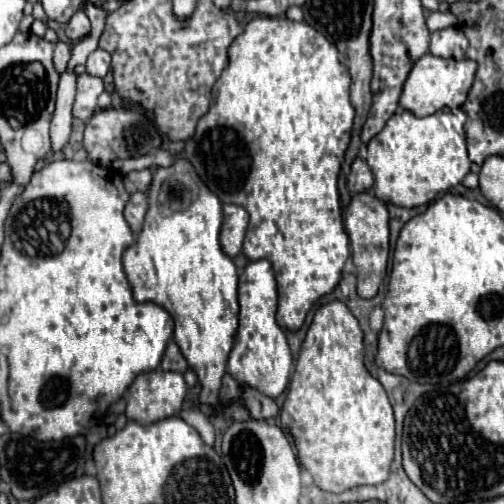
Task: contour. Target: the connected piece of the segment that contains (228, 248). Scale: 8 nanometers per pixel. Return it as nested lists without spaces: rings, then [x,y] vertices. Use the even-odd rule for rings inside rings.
[[[236,204],[222,206],[222,230],[220,230],[220,246],[224,254],[234,258],[242,250],[244,234],[248,228],[248,212]]]

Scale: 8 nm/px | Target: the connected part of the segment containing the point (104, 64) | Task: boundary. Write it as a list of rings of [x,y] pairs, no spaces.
[[[102,48],[94,50],[88,60],[86,60],[86,72],[90,76],[98,76],[98,78],[104,78],[106,72],[110,70],[110,54]]]

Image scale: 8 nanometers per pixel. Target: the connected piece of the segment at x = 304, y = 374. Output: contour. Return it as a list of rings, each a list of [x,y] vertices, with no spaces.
[[[340,300],[322,304],[302,342],[296,372],[282,406],[282,426],[294,436],[300,464],[312,474],[316,486],[326,492],[344,492],[364,484],[380,484],[388,478],[394,458],[394,414],[382,384],[364,366],[364,336],[358,320]]]

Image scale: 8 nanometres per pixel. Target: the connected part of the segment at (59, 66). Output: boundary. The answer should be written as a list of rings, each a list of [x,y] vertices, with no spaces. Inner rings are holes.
[[[56,42],[56,52],[54,52],[54,66],[58,72],[66,70],[66,64],[70,60],[70,46],[66,42]]]

